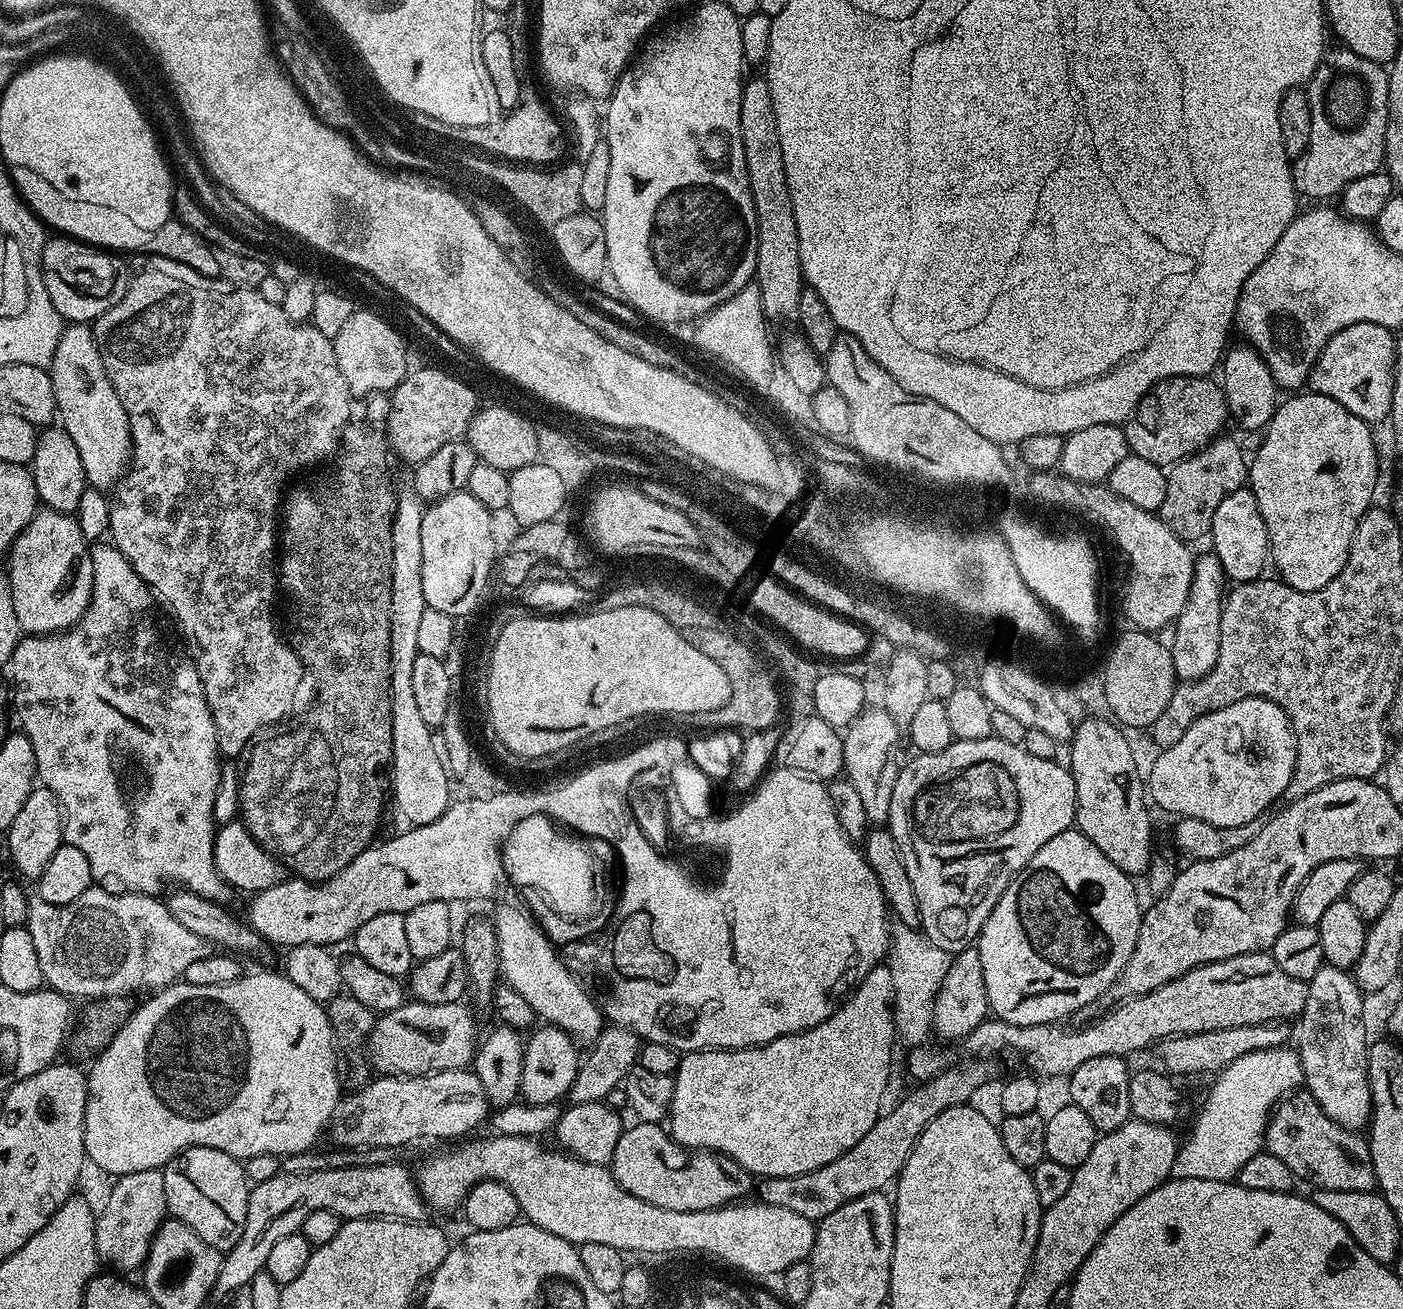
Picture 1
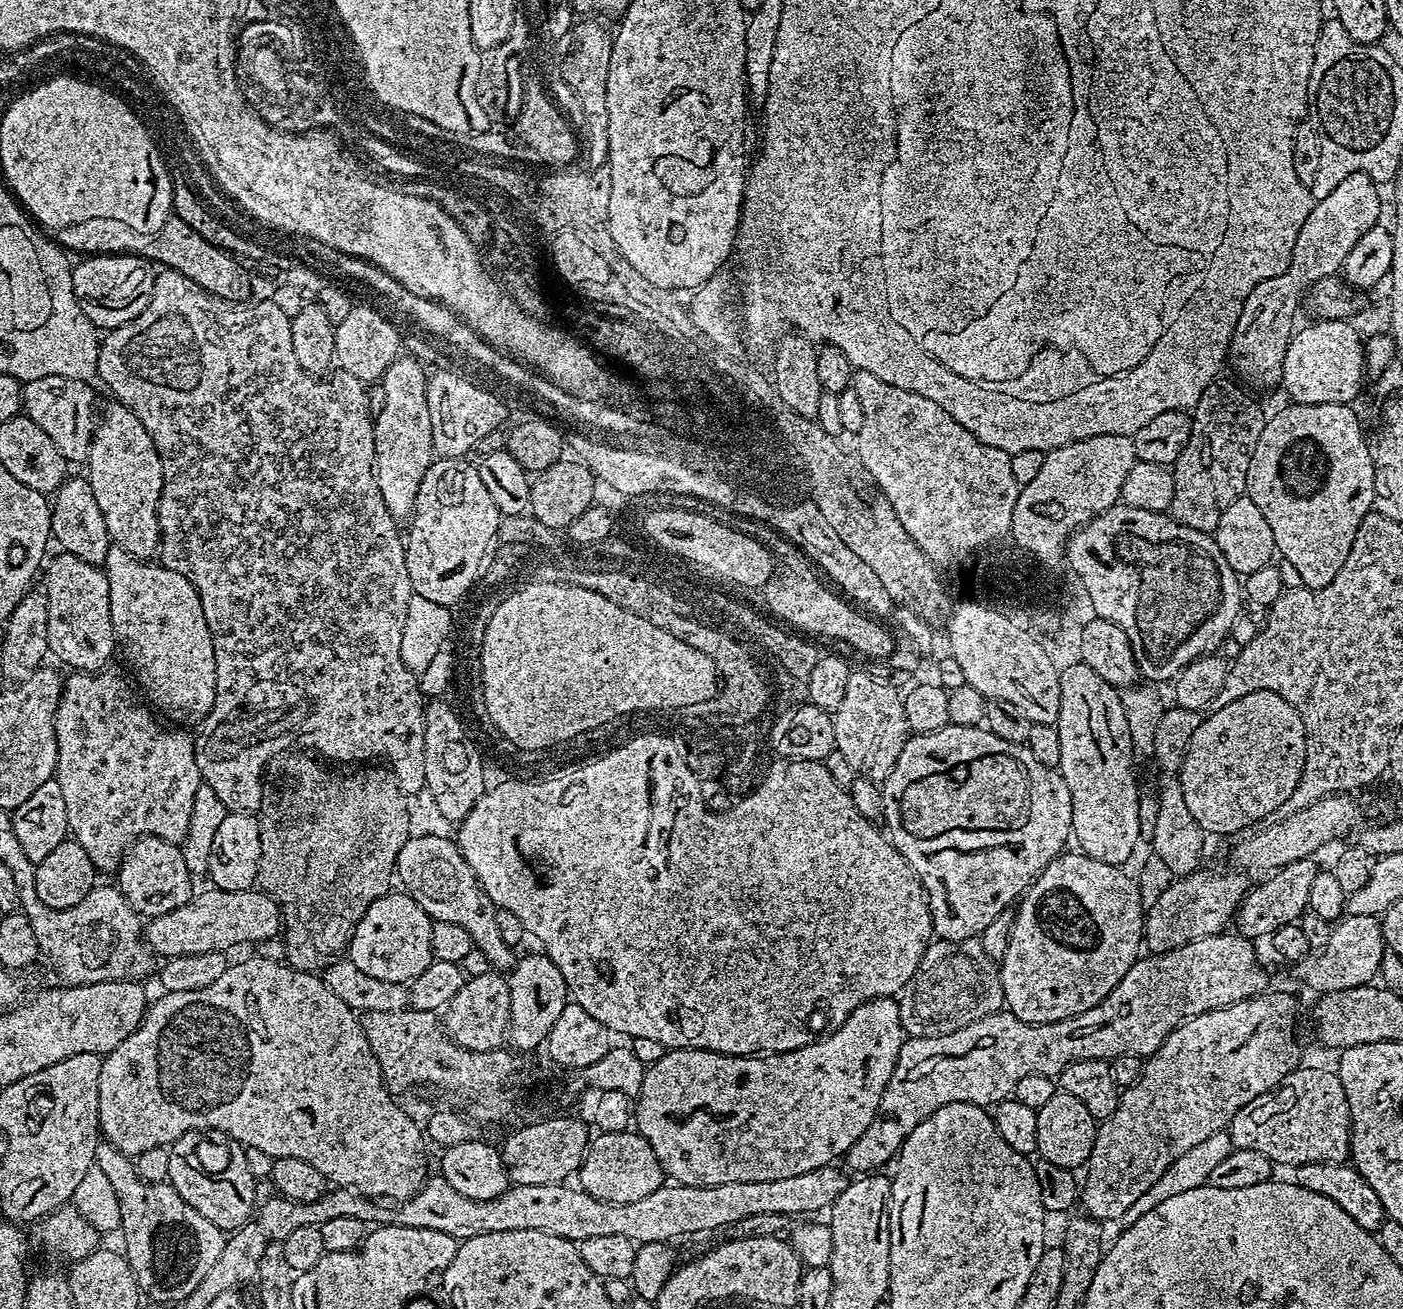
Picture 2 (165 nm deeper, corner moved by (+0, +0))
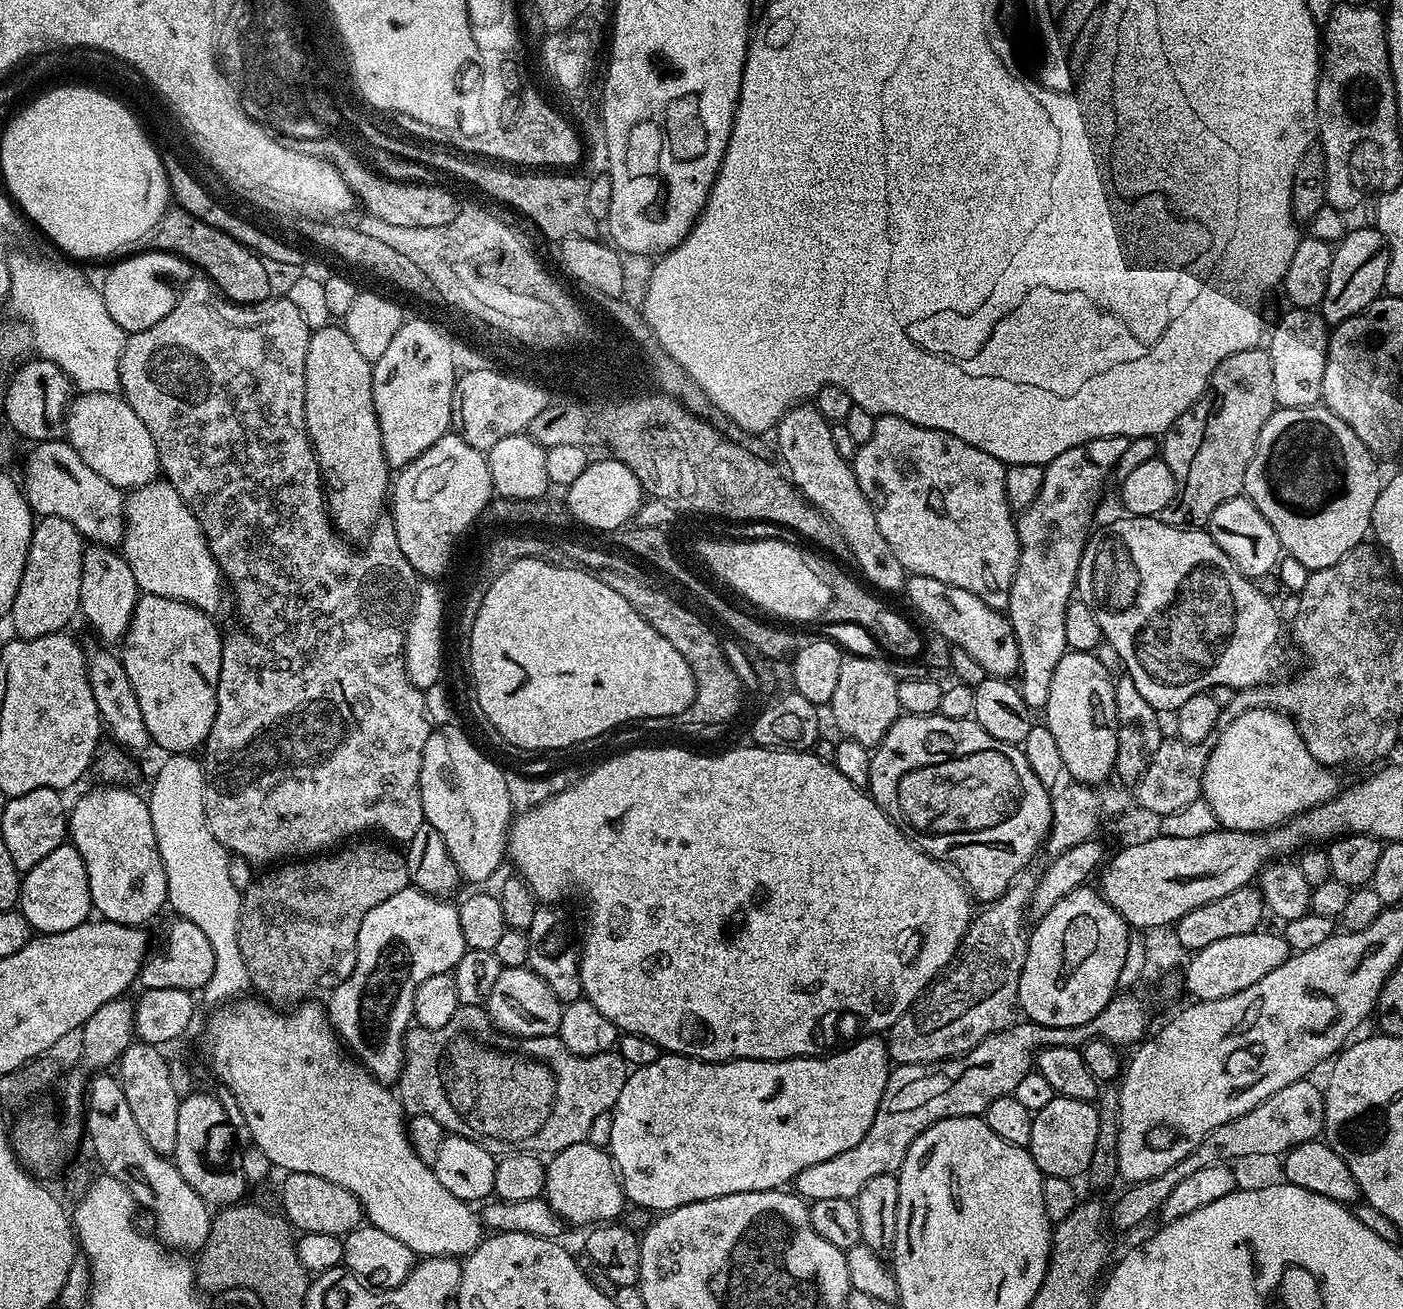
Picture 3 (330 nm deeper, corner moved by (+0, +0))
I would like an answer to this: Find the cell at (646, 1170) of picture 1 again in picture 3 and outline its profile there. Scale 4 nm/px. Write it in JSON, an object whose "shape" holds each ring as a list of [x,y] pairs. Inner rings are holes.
{"shape":[[[589,1142],[566,1146],[566,1150],[555,1153],[547,1161],[542,1196],[561,1221],[568,1223],[569,1220],[572,1224],[599,1226],[615,1221],[619,1217],[616,1215],[620,1211],[623,1213],[626,1208],[624,1187],[620,1184],[611,1155],[605,1149]]]}

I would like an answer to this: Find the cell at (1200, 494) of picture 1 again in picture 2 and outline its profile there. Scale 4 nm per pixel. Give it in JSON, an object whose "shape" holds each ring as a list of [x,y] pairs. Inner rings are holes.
{"shape":[[[1220,378],[1206,386],[1200,401],[1191,409],[1190,419],[1192,422],[1190,438],[1172,468],[1174,498],[1170,512],[1178,523],[1197,528],[1199,532],[1211,533],[1219,524],[1223,512],[1245,495],[1252,453],[1256,450],[1258,439],[1256,431],[1261,427],[1262,415],[1260,416],[1258,409],[1252,408],[1251,398],[1246,393],[1240,392],[1238,385]]]}

